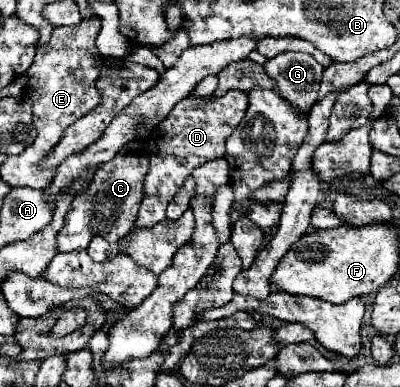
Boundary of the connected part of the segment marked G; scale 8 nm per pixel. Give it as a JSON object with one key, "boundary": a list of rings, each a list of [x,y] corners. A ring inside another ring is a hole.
{"boundary":[[[283,52],[265,62],[267,74],[277,82],[281,98],[301,112],[309,112],[317,102],[323,66],[303,52]]]}

